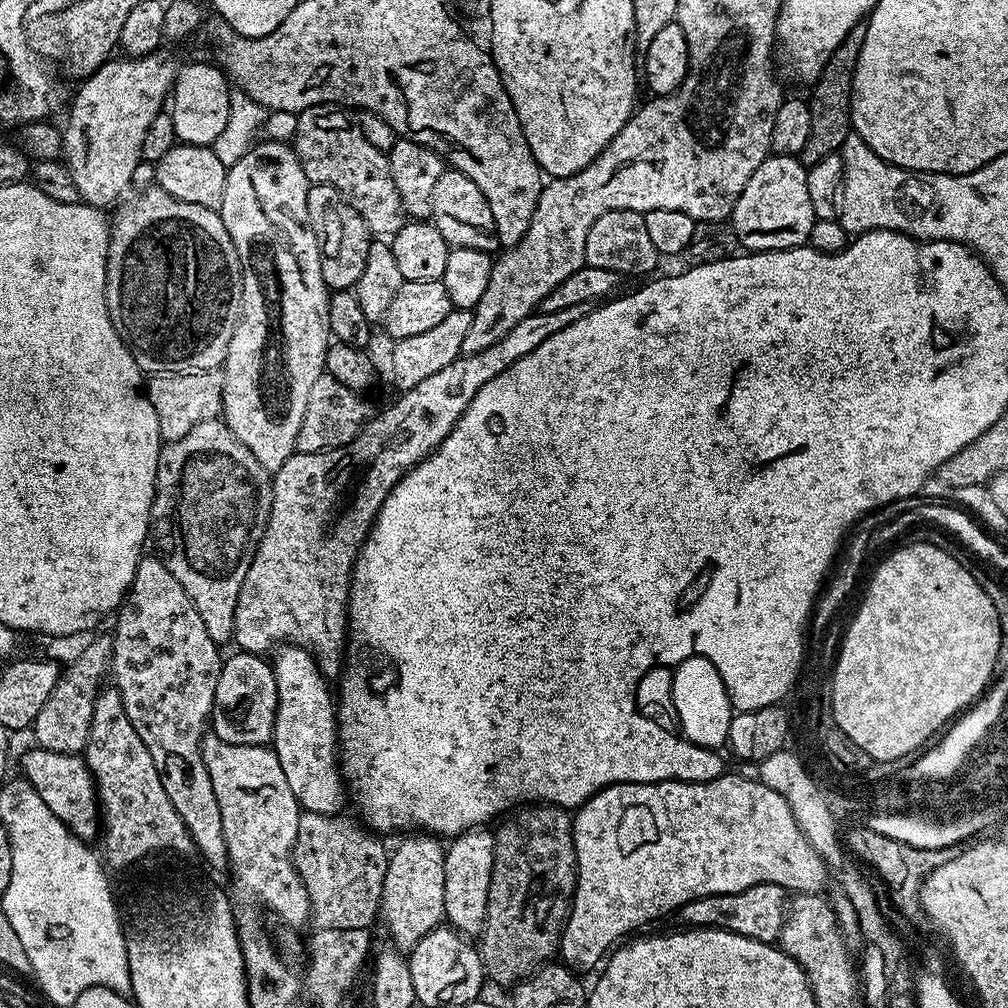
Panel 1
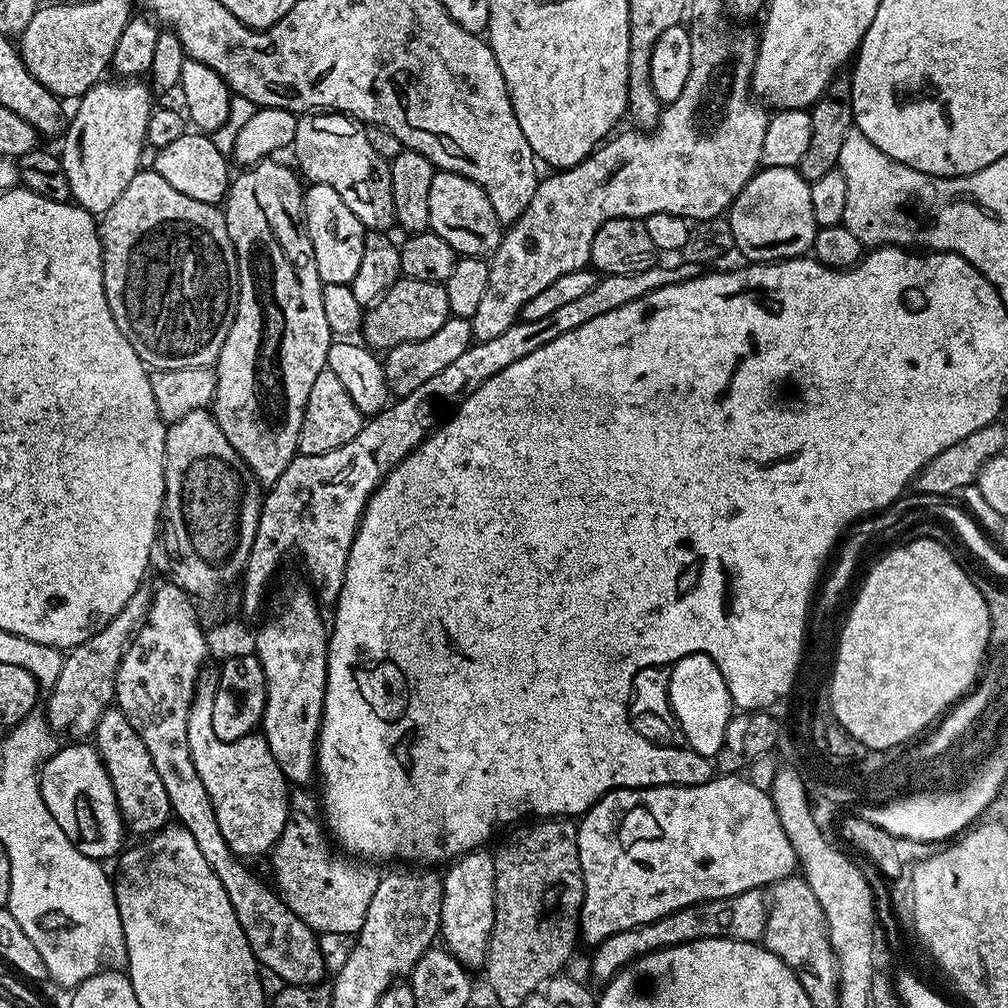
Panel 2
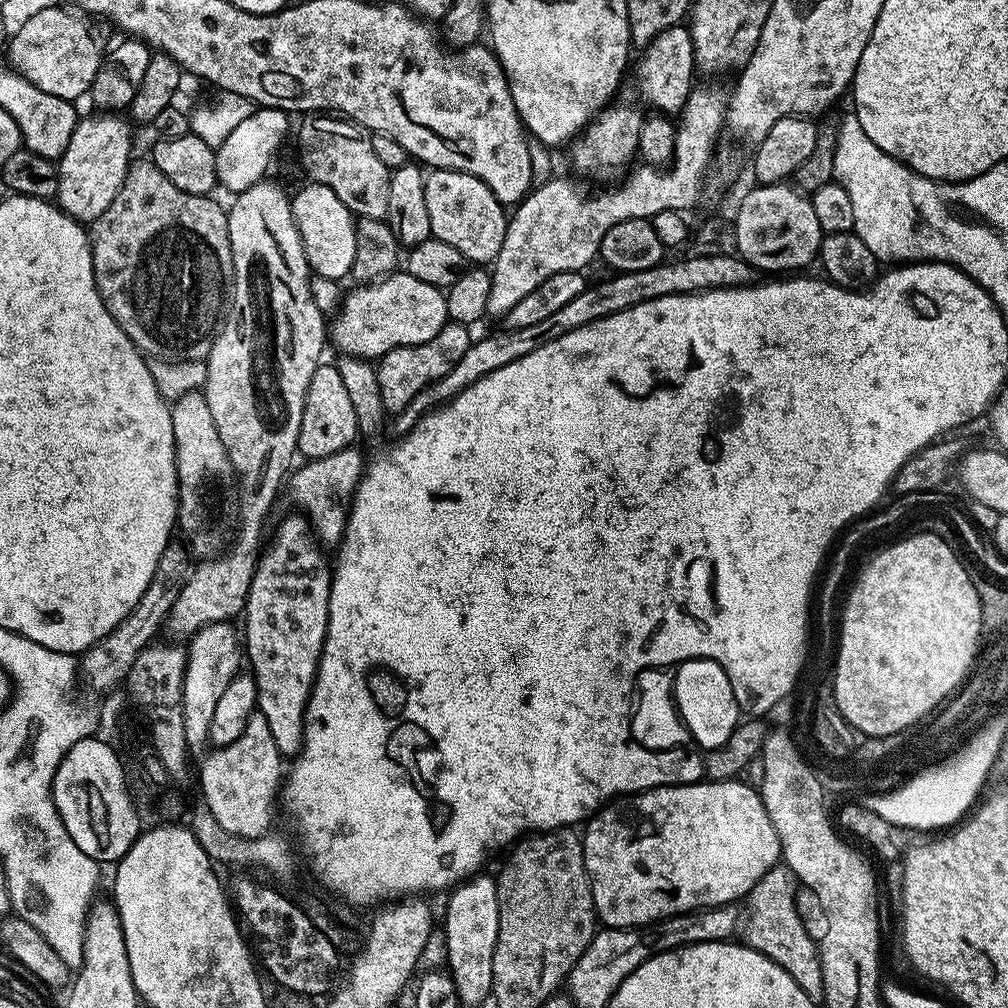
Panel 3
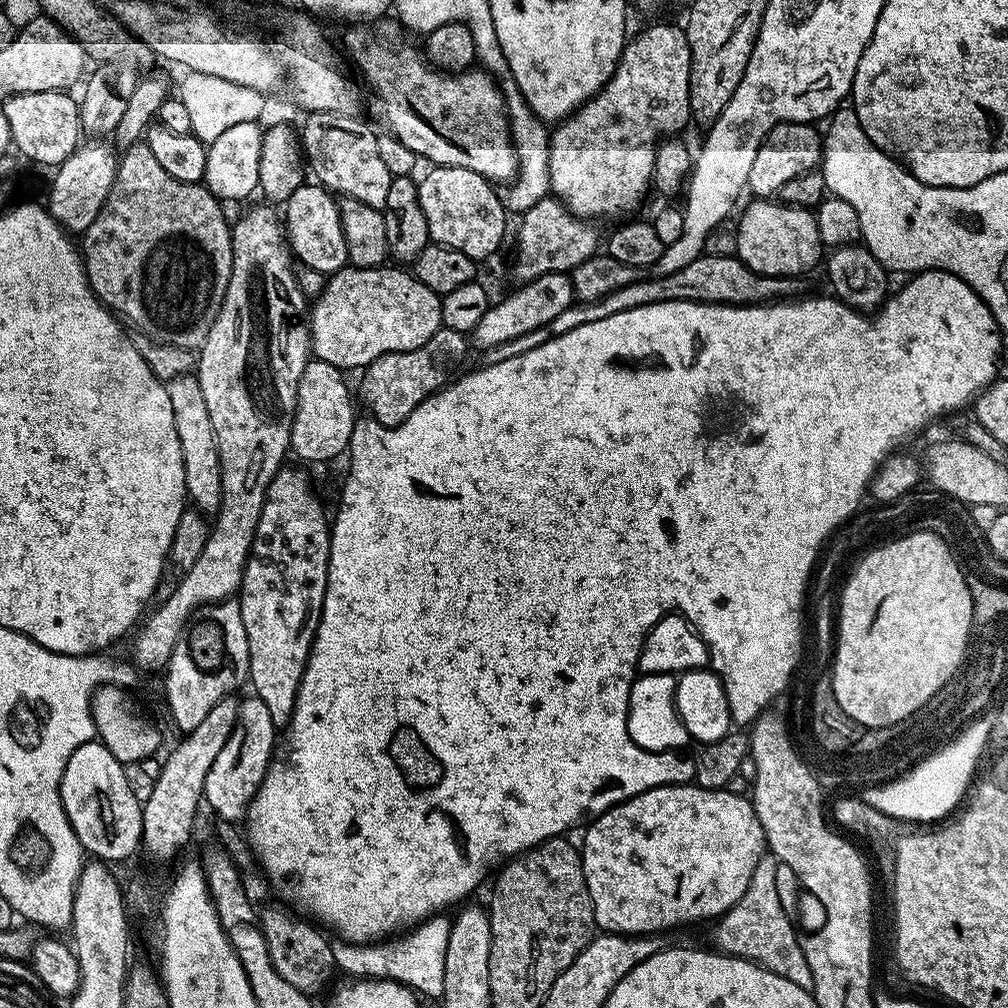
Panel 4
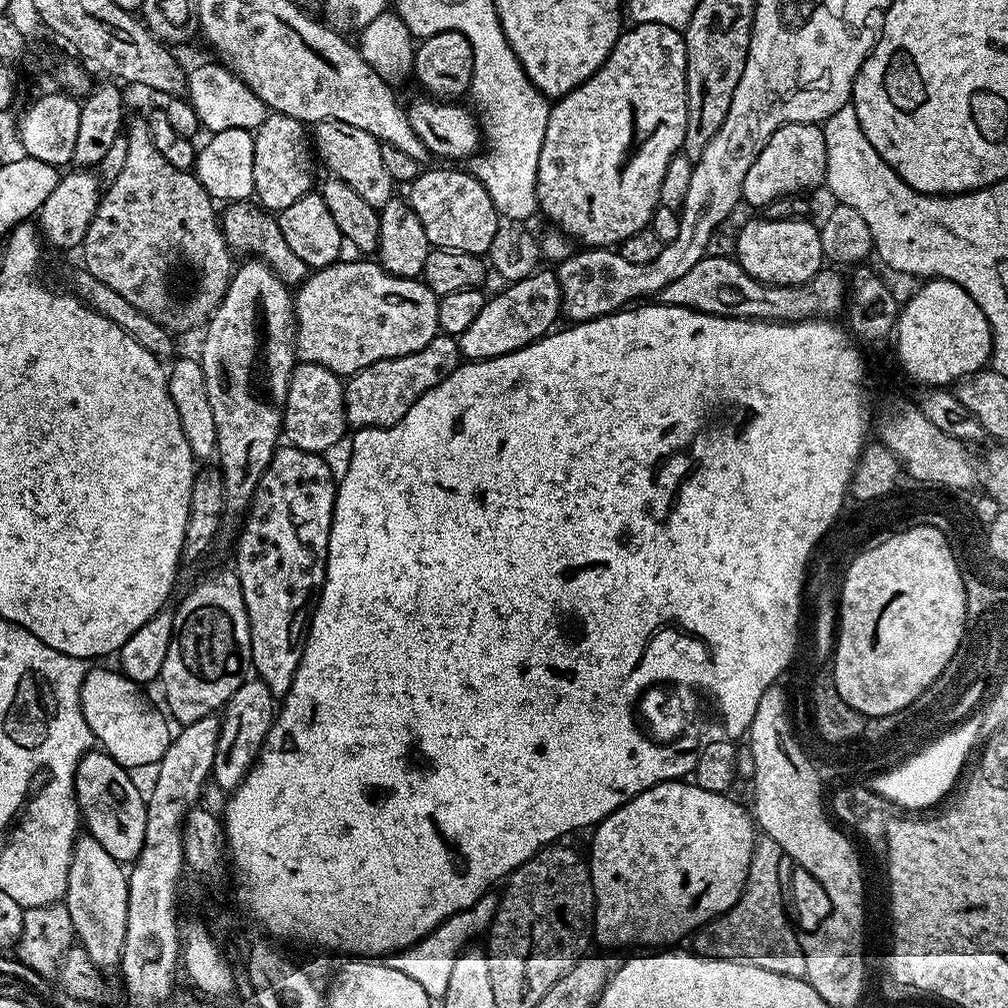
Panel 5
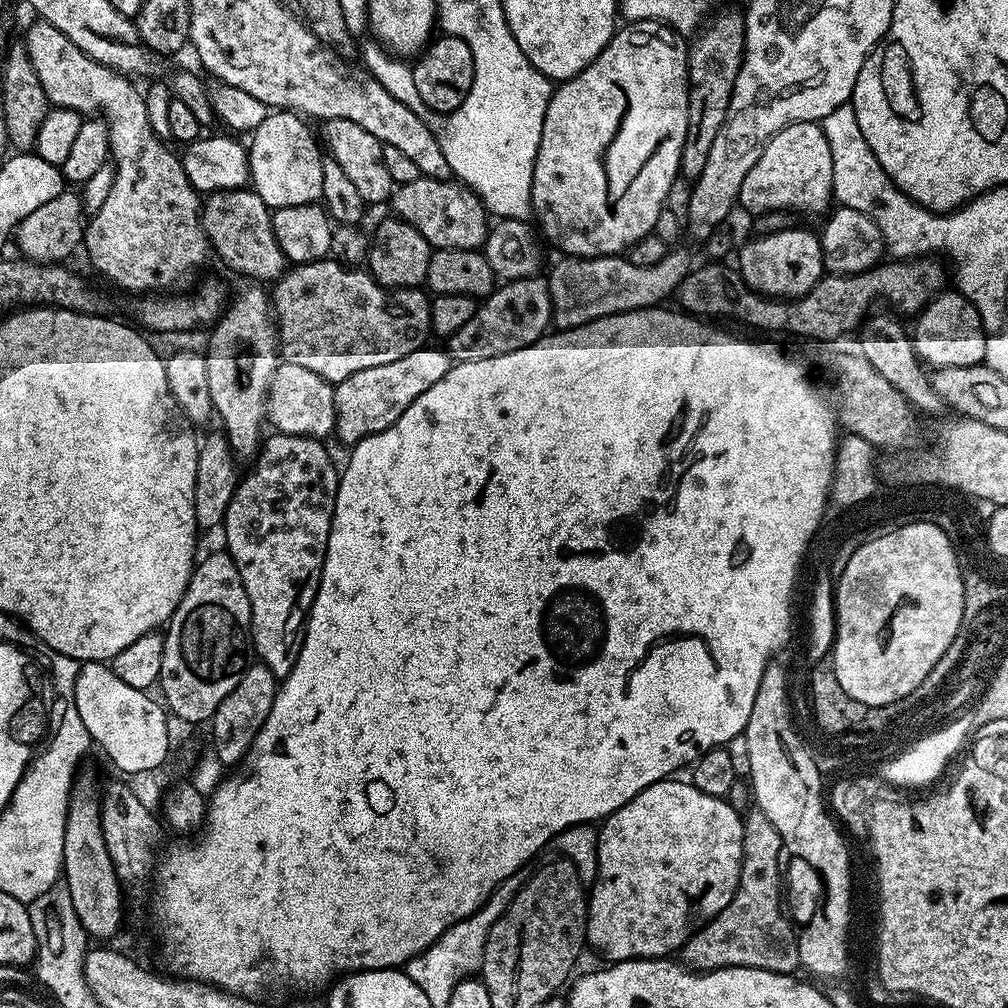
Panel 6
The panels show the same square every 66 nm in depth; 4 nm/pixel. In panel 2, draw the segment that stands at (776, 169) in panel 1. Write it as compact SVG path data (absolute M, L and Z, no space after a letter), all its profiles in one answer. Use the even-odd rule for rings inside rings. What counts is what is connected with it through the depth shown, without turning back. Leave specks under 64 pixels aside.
M761 167L755 176L751 176L738 198L726 213L730 230L734 230L735 251L741 252L748 262L771 262L773 260L792 260L813 251L815 234L818 229L814 218L814 206L810 206L811 183L800 177L796 168Z

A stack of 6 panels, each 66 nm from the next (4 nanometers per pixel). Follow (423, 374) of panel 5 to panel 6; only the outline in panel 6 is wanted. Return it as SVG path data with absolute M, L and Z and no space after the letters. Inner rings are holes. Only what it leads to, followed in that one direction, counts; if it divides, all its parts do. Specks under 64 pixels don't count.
M425 346L414 350L406 358L398 358L398 362L390 362L386 366L370 366L370 370L358 370L358 374L350 374L341 384L335 385L334 410L336 411L335 439L340 439L345 446L356 444L375 432L389 428L438 378L446 378L453 366L453 359L443 347Z

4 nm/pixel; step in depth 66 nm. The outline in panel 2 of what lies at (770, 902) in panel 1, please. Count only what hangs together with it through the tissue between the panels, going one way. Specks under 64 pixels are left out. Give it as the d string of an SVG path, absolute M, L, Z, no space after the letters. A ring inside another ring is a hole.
M759 888L734 894L730 898L714 898L686 906L677 912L666 914L652 924L643 924L618 934L610 934L603 942L595 945L592 956L592 976L599 982L607 982L627 968L633 960L656 952L659 948L673 948L686 942L706 938L726 938L755 944L763 941L764 923L768 917L768 901Z

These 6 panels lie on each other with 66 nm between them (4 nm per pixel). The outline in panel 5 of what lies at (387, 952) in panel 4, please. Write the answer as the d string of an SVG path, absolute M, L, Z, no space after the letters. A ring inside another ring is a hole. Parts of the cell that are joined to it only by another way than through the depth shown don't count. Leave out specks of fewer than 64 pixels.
M495 891L485 892L484 897L474 906L446 918L426 939L411 948L405 948L402 952L389 955L386 963L395 970L402 971L407 977L414 978L414 981L418 982L431 998L444 997L456 957L465 951L467 944L464 943L467 940L474 939L479 932L481 935L492 923L497 903L498 896Z

